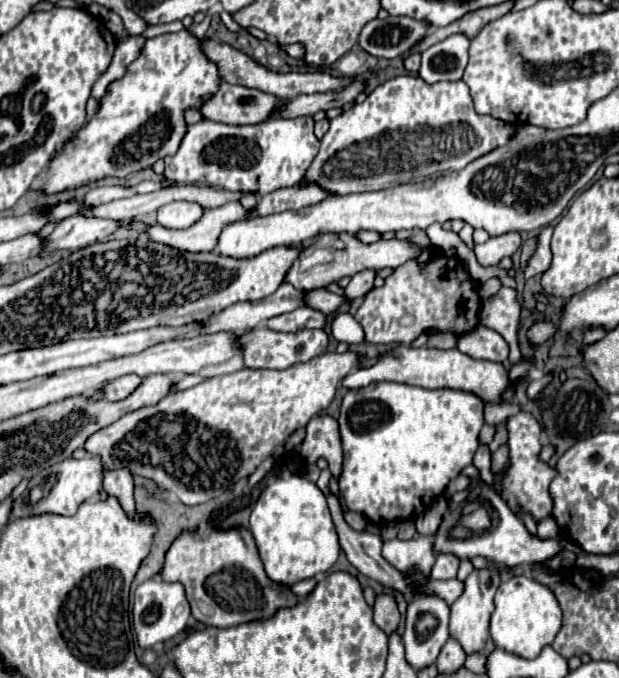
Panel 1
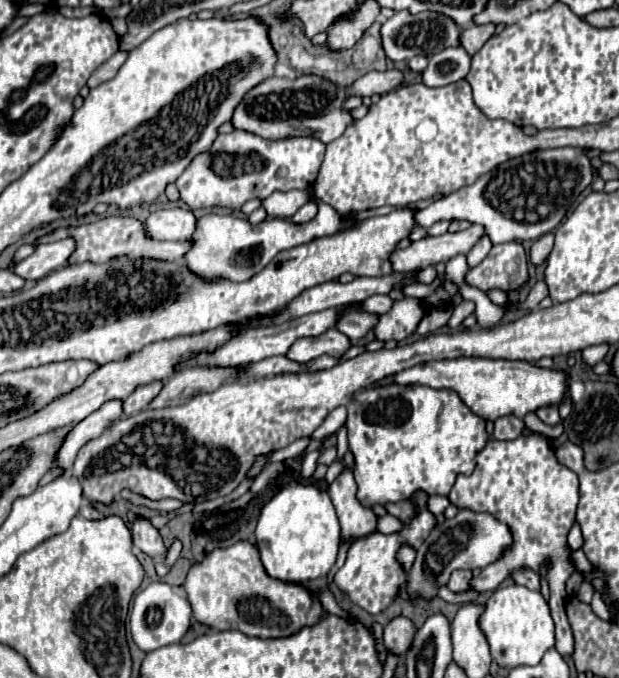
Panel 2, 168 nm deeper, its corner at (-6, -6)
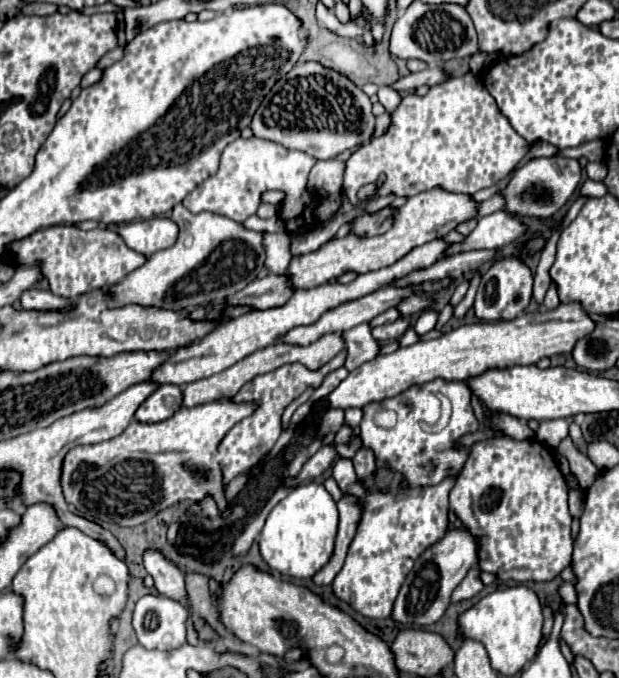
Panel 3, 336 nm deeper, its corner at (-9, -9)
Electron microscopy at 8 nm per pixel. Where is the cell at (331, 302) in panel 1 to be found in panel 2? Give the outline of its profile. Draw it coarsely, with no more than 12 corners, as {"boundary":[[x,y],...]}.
{"boundary":[[373,295],[361,309],[383,315],[391,309],[389,295]]}

